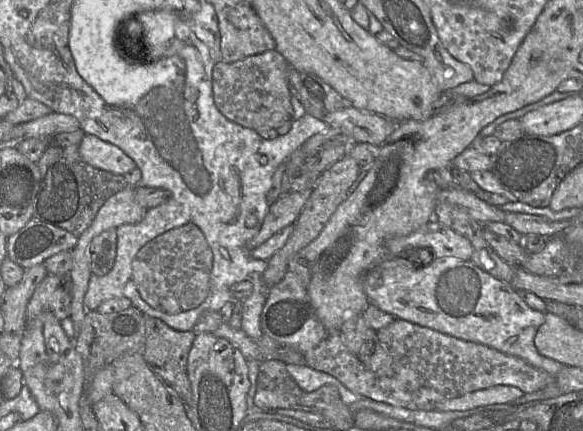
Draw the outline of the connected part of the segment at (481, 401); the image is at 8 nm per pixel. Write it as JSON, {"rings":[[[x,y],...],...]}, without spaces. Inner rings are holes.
{"rings":[[[497,385],[442,402],[436,406],[435,411],[465,411],[492,404],[509,404],[523,395],[524,392],[518,387]]]}

